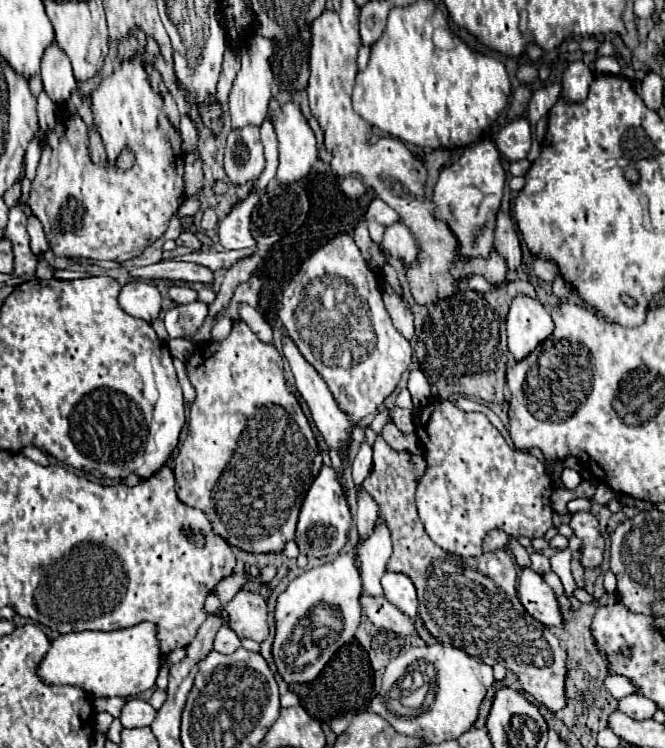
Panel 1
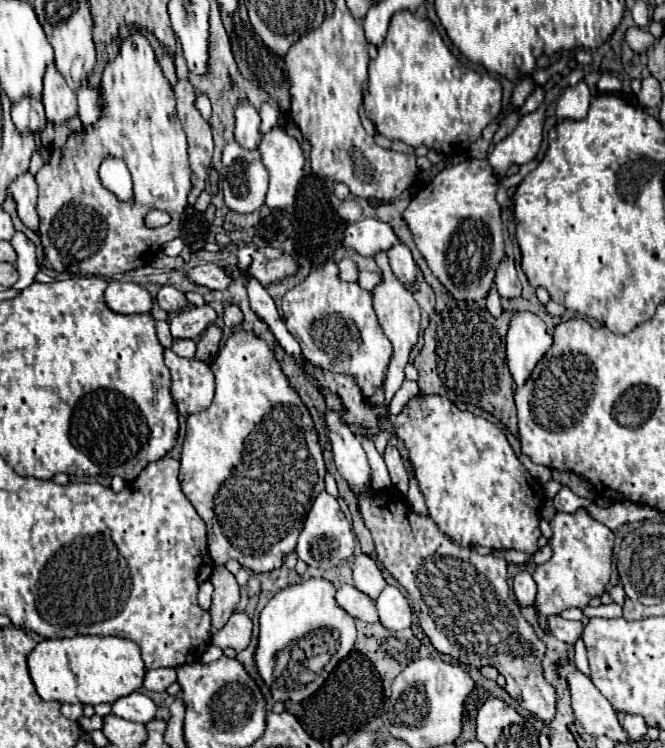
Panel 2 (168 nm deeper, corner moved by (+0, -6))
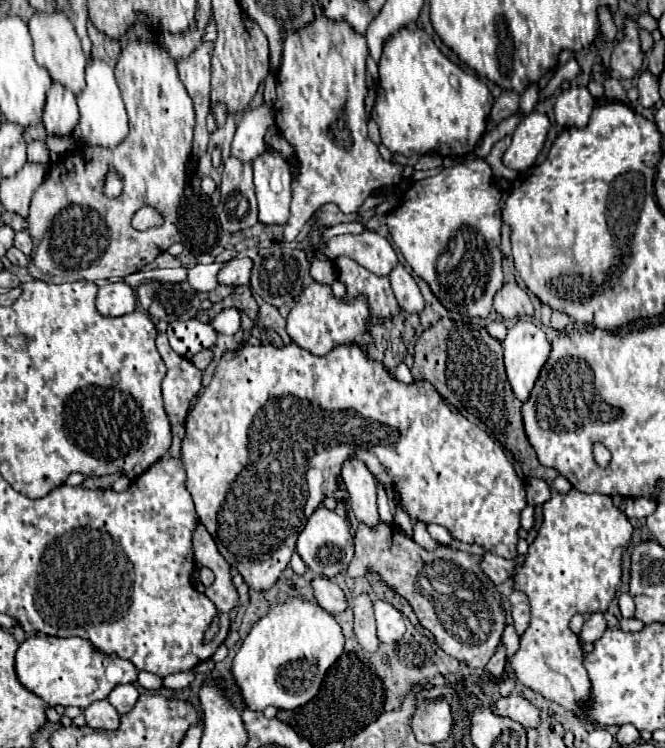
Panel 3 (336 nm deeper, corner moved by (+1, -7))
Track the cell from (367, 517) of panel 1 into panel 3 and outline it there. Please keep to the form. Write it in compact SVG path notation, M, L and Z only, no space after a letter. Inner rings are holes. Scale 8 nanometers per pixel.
M359 595L353 599L353 613L355 613L355 623L353 623L353 631L355 631L355 639L357 643L373 653L379 647L379 639L375 635L375 617L373 617L373 607L371 607L371 597L369 595Z

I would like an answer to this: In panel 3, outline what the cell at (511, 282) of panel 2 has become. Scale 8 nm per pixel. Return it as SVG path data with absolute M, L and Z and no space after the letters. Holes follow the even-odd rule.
M505 283L505 285L497 291L493 309L495 309L495 313L501 315L503 319L533 317L533 305L531 305L531 299L529 299L527 291L519 289L515 283Z

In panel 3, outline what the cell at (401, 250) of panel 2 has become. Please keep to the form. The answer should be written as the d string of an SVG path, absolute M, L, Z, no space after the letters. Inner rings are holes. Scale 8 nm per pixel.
M401 263L391 271L389 281L391 281L393 293L397 297L397 303L405 313L421 313L423 311L423 307L425 307L423 295L419 291L415 279L411 277L411 273L407 273L407 269Z

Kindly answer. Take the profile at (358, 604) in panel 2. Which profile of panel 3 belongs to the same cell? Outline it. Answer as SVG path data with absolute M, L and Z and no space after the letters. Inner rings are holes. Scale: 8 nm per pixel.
M325 577L311 579L311 587L313 587L317 603L329 613L339 613L349 605L343 591L339 589L339 585L335 585L333 581L329 581Z

